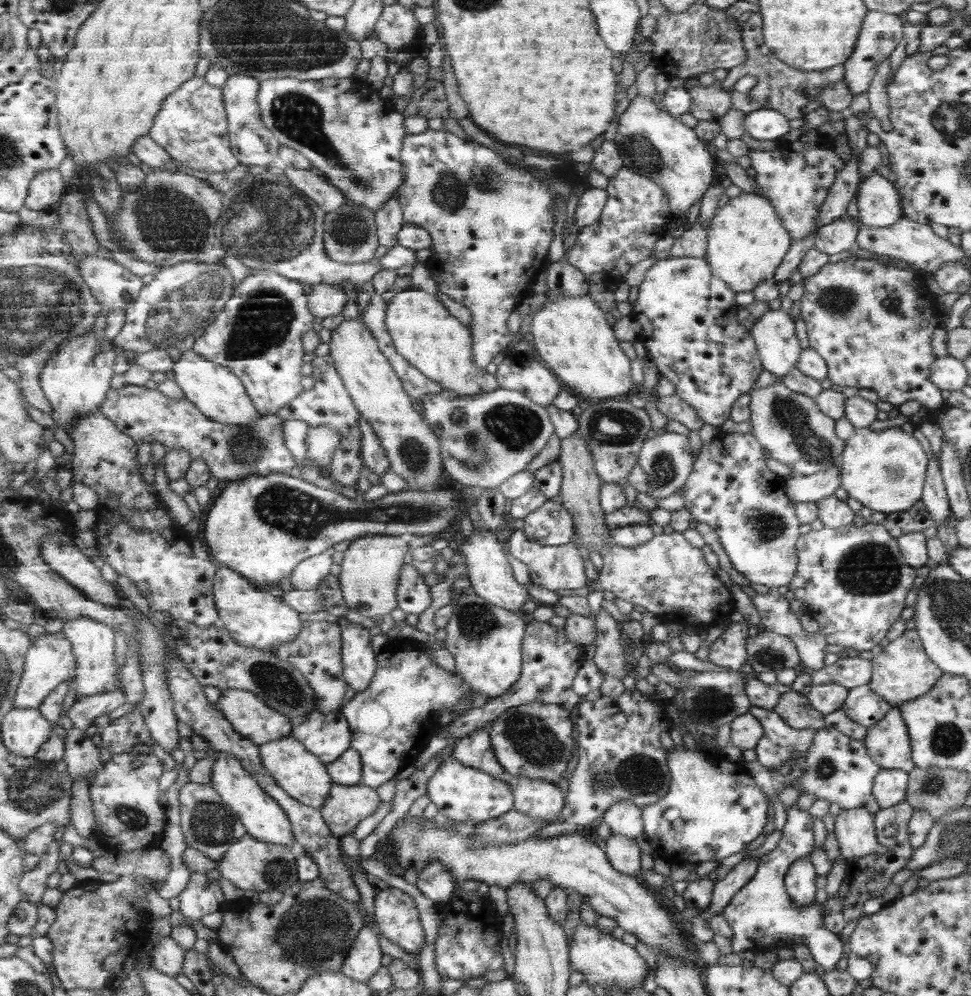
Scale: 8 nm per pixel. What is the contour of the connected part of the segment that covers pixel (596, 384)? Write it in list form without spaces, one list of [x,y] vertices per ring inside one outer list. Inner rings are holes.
[[[589,297],[581,298],[570,298],[570,299],[561,299],[556,303],[550,303],[549,300],[546,302],[546,306],[542,308],[535,316],[533,323],[531,324],[531,344],[535,347],[535,352],[538,353],[543,360],[547,362],[547,367],[551,368],[562,380],[564,385],[567,388],[571,388],[580,398],[583,400],[590,400],[593,398],[597,399],[606,399],[606,398],[616,398],[616,396],[630,396],[630,394],[635,394],[637,391],[641,391],[636,381],[634,381],[634,376],[632,376],[632,360],[628,358],[628,354],[622,350],[620,346],[620,340],[616,338],[614,334],[614,328],[612,324],[608,322],[606,318],[606,312]]]

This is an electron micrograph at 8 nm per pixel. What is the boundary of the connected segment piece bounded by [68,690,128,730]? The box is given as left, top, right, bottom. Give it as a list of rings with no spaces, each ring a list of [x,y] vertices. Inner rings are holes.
[[[122,690],[112,691],[96,696],[82,696],[74,703],[68,714],[74,726],[80,730],[88,730],[94,726],[94,720],[102,714],[114,712],[116,708],[124,706],[128,702],[128,696]]]

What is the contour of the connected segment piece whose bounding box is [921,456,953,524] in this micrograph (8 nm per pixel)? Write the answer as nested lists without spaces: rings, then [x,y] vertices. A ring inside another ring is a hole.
[[[934,456],[928,458],[921,501],[934,518],[935,524],[946,524],[946,520],[953,514],[941,477],[939,462]]]

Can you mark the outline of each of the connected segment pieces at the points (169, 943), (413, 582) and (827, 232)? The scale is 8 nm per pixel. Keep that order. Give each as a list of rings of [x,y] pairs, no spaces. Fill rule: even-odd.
[[[168,936],[158,940],[152,958],[160,972],[176,977],[185,974],[186,954],[187,950],[180,946],[180,942],[173,936]]]
[[[404,564],[398,590],[400,608],[407,614],[424,614],[432,604],[432,590],[425,576],[412,564]]]
[[[848,215],[830,224],[822,225],[814,238],[814,248],[830,256],[852,250],[855,248],[858,228],[856,220]]]

